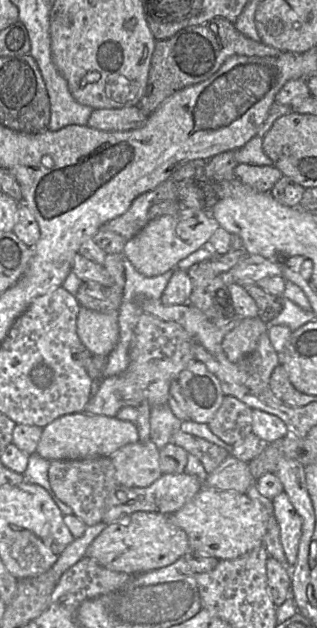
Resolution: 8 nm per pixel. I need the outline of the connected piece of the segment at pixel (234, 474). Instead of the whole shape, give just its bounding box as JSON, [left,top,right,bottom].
[203,455,255,494]

